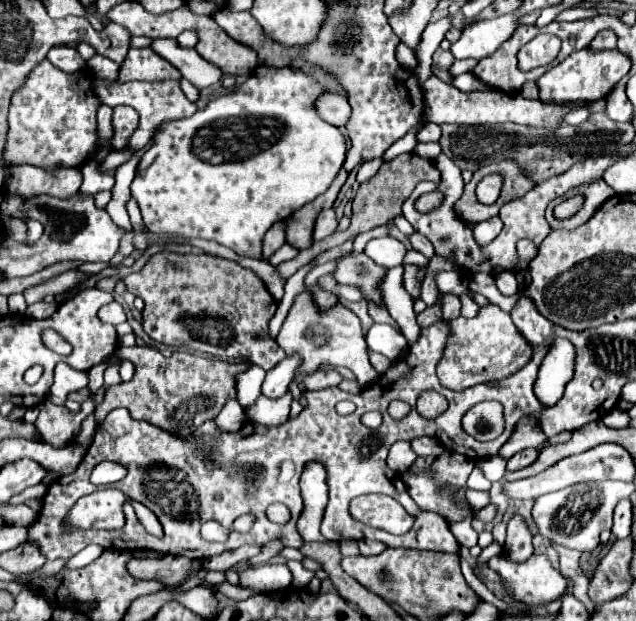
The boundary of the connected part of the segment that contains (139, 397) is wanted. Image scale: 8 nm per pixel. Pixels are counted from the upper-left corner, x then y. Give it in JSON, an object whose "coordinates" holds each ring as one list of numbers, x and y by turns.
{"coordinates":[[121,346,117,350,117,356,127,358,135,364,135,376,131,382,109,386,105,390,103,402,95,408,97,424,101,424,113,408,127,408,135,420,151,422,179,436,189,436,205,420,215,418,221,412,225,400,235,396,235,374,249,368,247,362,221,362,189,352,173,352,167,358,159,350,149,346]]}

